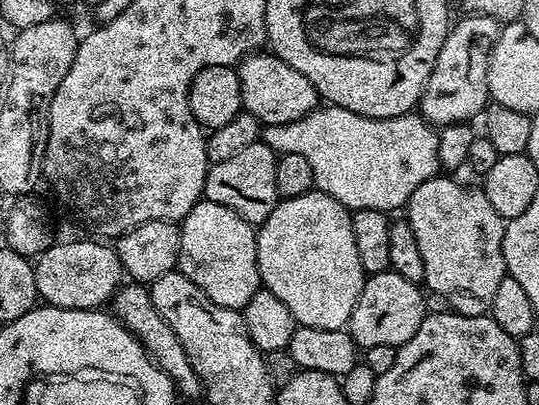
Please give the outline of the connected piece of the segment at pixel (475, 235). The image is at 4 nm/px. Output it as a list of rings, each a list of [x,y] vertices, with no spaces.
[[[437,177],[422,181],[418,189],[408,199],[406,218],[410,229],[414,229],[414,238],[418,240],[418,249],[422,252],[424,266],[423,286],[429,292],[441,295],[451,310],[459,315],[483,315],[491,308],[498,284],[504,280],[506,270],[503,257],[503,233],[506,220],[490,205],[486,193],[479,186],[463,187],[455,183],[455,178]]]

